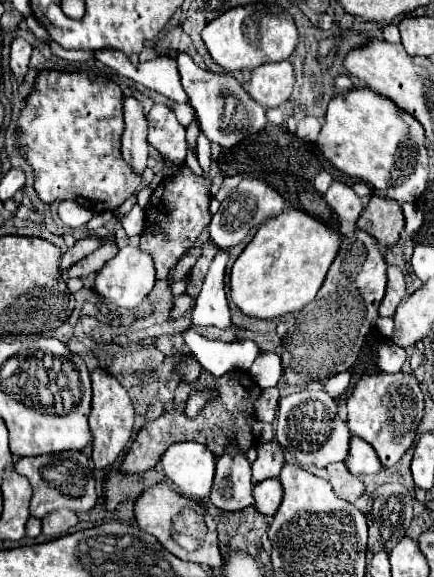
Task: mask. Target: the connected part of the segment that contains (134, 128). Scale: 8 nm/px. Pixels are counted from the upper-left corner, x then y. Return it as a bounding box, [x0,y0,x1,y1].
[122,97,148,177]

